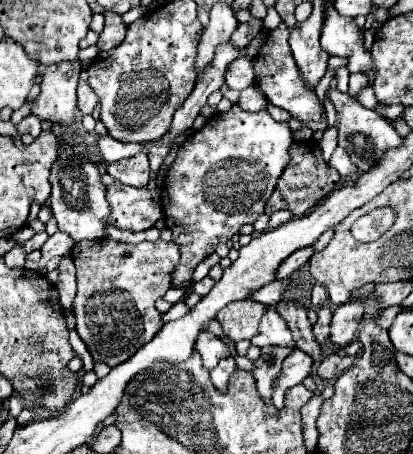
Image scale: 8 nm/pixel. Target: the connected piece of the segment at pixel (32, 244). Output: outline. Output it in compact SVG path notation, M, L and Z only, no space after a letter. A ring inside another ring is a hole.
M47 232L35 234L31 240L23 242L23 244L21 244L21 248L25 250L25 254L29 254L29 252L33 252L33 250L39 250L39 248L45 244L45 240L47 240L47 238L49 238L49 234L47 234Z

